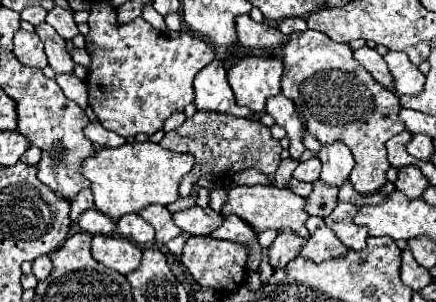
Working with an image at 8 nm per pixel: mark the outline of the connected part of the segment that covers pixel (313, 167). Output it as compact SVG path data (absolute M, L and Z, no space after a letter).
M312 157L310 161L304 161L294 169L294 179L298 179L298 181L314 183L318 179L318 175L320 175L320 159L318 157Z

